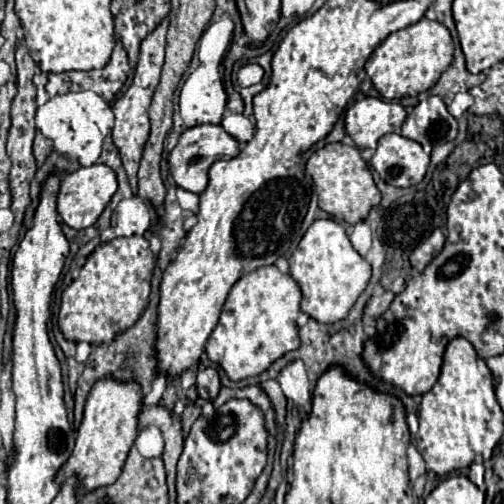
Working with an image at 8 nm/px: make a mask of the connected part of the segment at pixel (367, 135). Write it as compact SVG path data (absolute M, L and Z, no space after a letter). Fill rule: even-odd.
M367 96L345 112L345 130L357 148L375 148L381 136L401 130L405 116L401 104Z

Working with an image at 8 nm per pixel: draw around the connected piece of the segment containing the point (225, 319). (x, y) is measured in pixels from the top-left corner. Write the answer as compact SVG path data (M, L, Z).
M275 264L261 266L261 270L241 276L231 288L219 324L207 340L205 352L209 360L219 364L231 380L243 380L265 372L277 358L299 348L299 302L301 290L297 282L289 274L279 272Z

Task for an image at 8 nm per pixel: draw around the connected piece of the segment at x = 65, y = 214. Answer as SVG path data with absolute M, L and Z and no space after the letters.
M93 164L89 168L79 168L61 178L61 186L59 186L59 194L57 194L57 212L59 212L61 220L67 226L71 226L73 230L89 228L97 222L97 218L109 204L115 190L117 190L117 180L115 180L113 170L109 170L109 166Z

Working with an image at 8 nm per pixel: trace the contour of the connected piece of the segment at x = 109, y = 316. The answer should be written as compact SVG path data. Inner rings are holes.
M119 236L99 244L83 264L77 280L61 296L59 328L67 340L103 344L131 328L149 304L155 254L145 236Z

